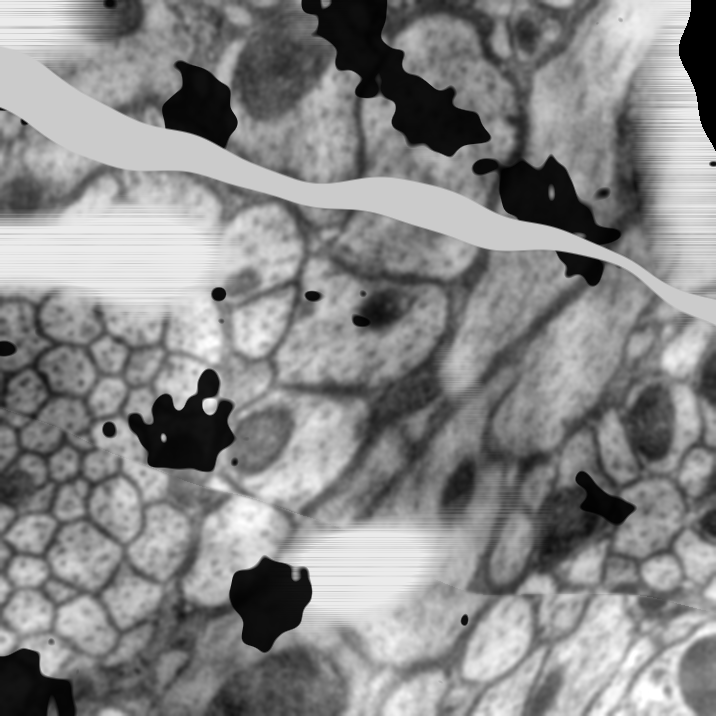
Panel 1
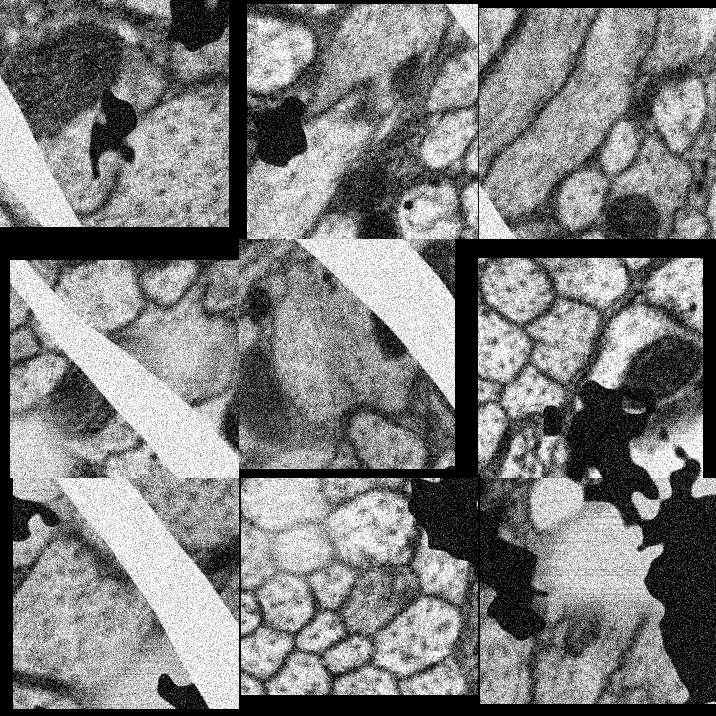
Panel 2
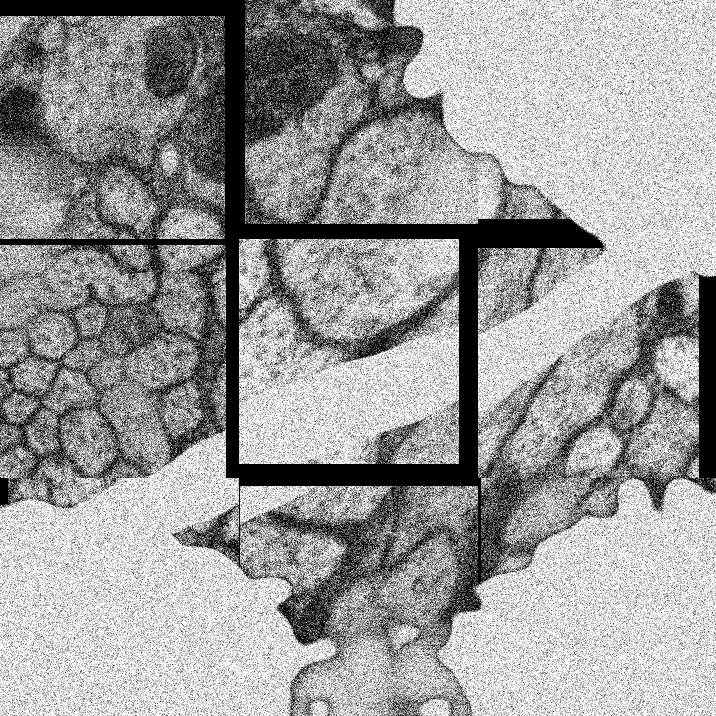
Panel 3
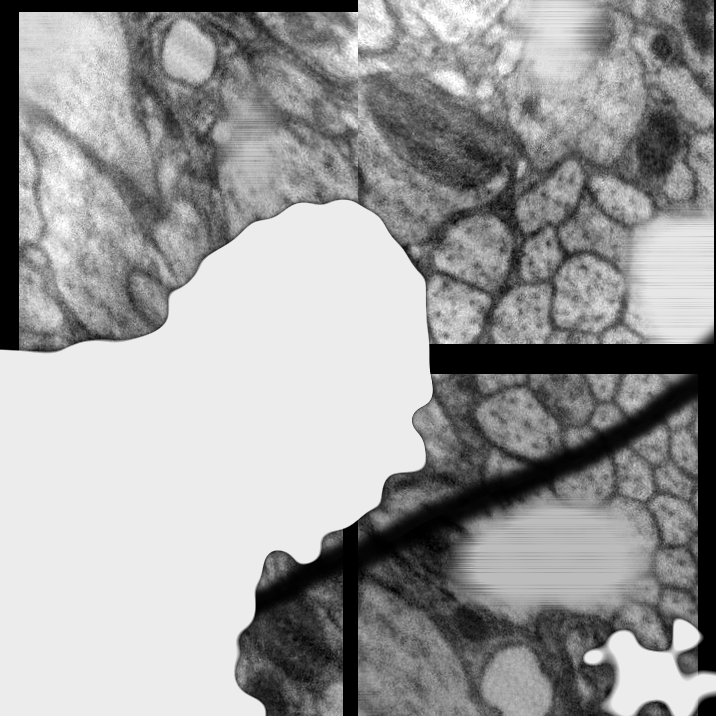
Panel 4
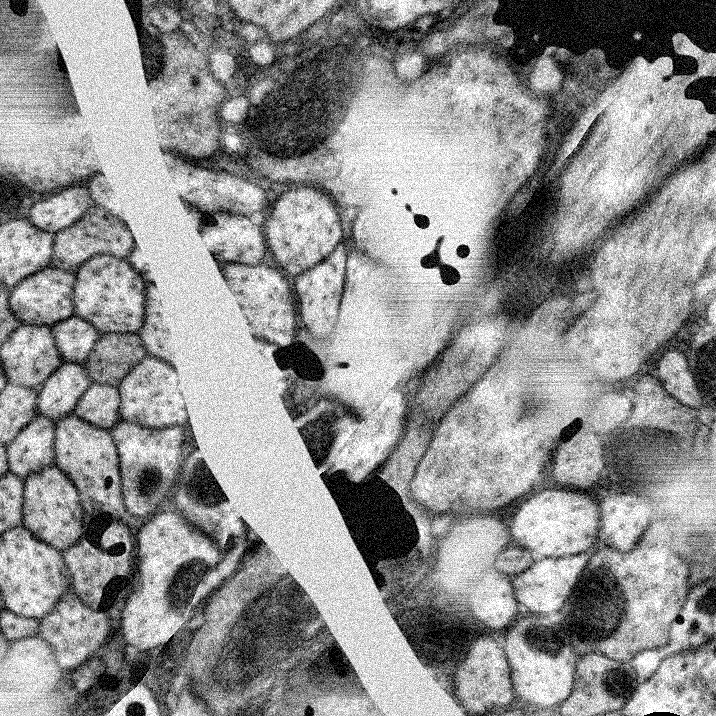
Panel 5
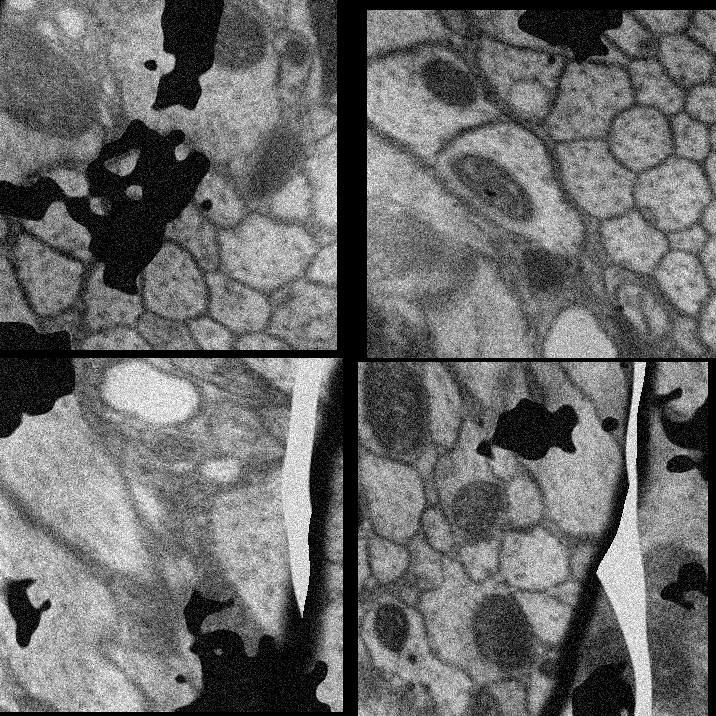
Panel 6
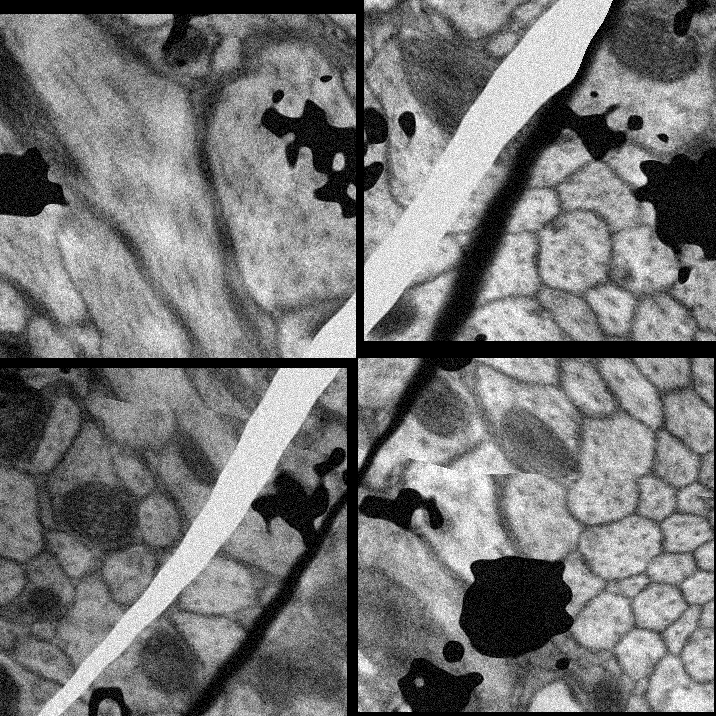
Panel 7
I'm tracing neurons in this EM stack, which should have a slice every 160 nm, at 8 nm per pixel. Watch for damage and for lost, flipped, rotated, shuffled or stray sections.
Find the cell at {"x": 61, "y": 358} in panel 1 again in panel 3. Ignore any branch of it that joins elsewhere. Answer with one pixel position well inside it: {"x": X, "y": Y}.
{"x": 53, "y": 333}

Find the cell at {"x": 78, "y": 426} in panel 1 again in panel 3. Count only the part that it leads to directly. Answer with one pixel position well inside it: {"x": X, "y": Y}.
{"x": 32, "y": 376}

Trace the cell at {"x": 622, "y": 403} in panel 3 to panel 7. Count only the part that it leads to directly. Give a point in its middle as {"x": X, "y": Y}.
{"x": 137, "y": 478}

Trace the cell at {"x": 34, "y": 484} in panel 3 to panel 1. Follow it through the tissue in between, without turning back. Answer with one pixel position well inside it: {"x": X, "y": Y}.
{"x": 27, "y": 572}

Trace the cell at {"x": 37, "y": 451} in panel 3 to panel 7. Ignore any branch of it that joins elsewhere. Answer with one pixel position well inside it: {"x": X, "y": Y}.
{"x": 657, "y": 504}

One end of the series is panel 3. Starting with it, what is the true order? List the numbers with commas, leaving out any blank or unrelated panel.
3, 2, 4, 6, 5, 7, 1

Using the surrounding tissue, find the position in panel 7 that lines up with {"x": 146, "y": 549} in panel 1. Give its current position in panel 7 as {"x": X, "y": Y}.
{"x": 551, "y": 525}

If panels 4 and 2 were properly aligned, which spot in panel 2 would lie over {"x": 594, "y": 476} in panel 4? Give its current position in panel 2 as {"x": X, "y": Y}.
{"x": 511, "y": 285}

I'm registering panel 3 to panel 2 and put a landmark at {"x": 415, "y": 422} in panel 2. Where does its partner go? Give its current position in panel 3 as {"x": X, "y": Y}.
{"x": 157, "y": 171}

